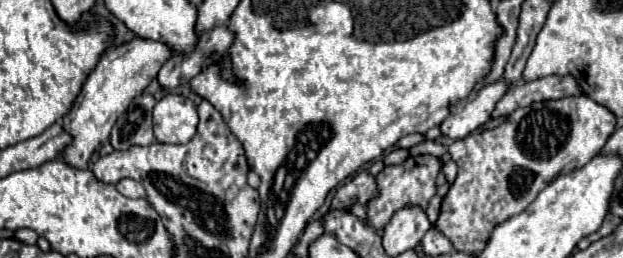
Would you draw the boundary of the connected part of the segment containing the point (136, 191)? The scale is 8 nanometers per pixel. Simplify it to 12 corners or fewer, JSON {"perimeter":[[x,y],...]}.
{"perimeter":[[123,178],[115,188],[127,198],[143,198],[145,188],[131,178]]}

